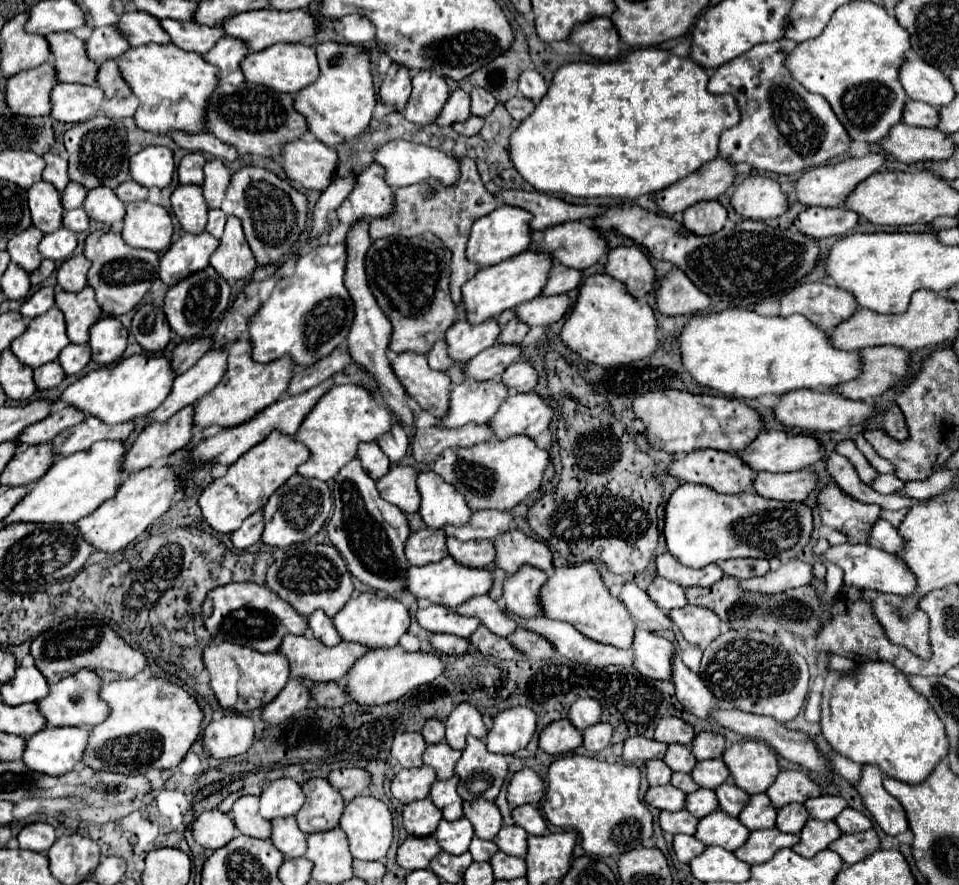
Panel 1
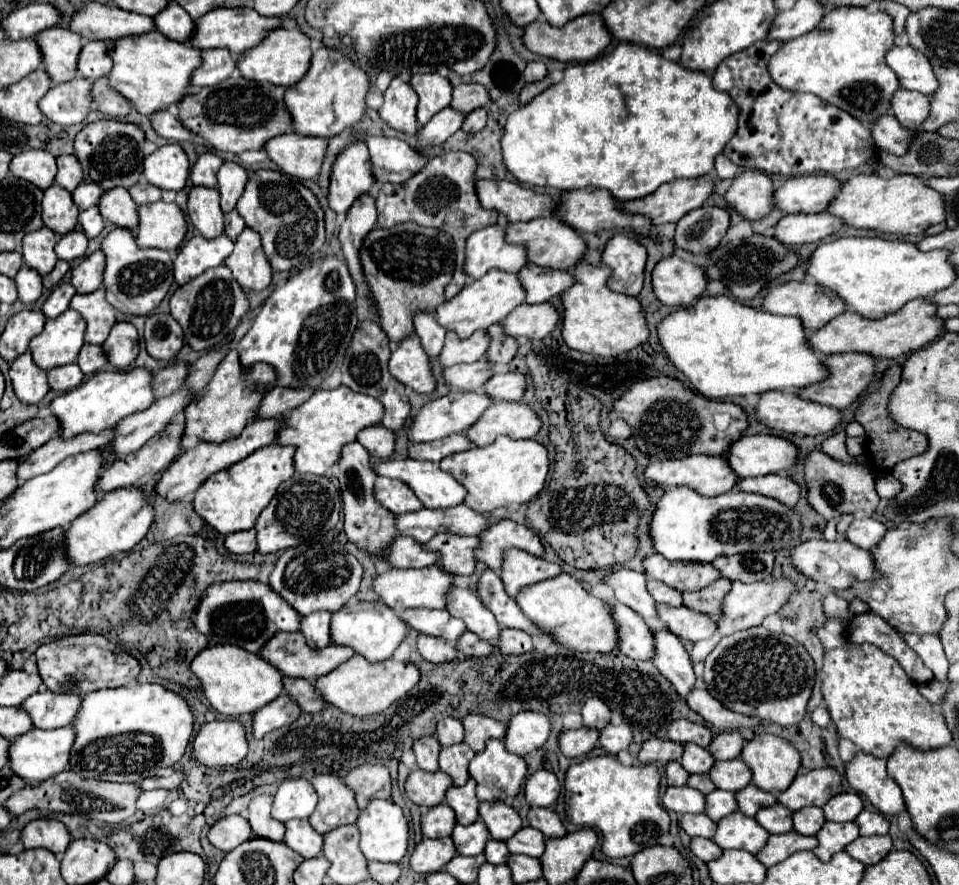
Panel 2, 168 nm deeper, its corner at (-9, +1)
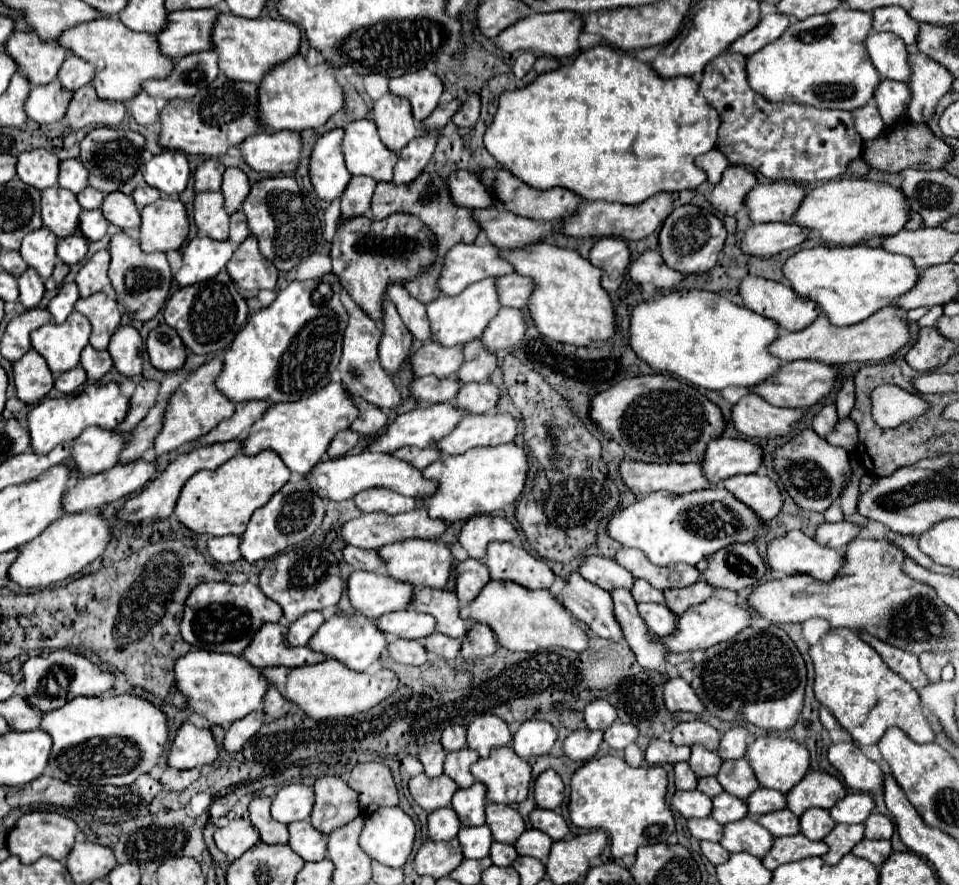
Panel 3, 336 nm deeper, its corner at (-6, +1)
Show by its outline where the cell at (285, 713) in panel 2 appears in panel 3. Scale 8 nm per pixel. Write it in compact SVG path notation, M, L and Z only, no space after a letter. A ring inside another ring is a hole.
M253 711L247 717L231 723L223 737L223 749L227 753L237 753L247 739L251 739L263 723L263 711Z

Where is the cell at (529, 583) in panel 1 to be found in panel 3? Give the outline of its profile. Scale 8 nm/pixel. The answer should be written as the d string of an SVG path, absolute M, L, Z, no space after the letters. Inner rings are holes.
M489 543L485 565L489 569L491 579L513 581L513 583L517 583L521 587L527 587L527 589L549 589L555 581L555 575L549 569L547 561L543 561L539 557L533 557L521 545L513 545L513 543Z

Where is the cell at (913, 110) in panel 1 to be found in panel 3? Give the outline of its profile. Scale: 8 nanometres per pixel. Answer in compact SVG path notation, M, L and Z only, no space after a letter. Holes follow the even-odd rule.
M883 79L879 83L879 87L875 89L873 97L875 97L877 109L883 117L883 121L887 125L893 125L901 117L905 105L909 103L909 87L907 87L907 83L901 83L901 81Z

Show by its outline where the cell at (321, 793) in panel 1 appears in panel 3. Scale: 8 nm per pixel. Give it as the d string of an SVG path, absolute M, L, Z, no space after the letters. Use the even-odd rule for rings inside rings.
M319 777L315 781L315 807L311 813L311 825L329 835L331 831L351 823L359 817L357 793L339 777Z

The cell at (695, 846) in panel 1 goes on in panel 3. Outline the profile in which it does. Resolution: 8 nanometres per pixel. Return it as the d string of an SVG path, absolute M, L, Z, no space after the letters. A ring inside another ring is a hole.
M701 841L701 851L713 865L725 863L731 857L729 851L725 851L719 843L711 843L711 841Z

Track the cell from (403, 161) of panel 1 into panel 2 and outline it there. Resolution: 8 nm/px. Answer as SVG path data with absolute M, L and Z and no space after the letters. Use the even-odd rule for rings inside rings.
M366 137L366 145L372 157L372 173L378 183L406 183L398 179L410 179L422 167L426 167L428 155L396 137Z

